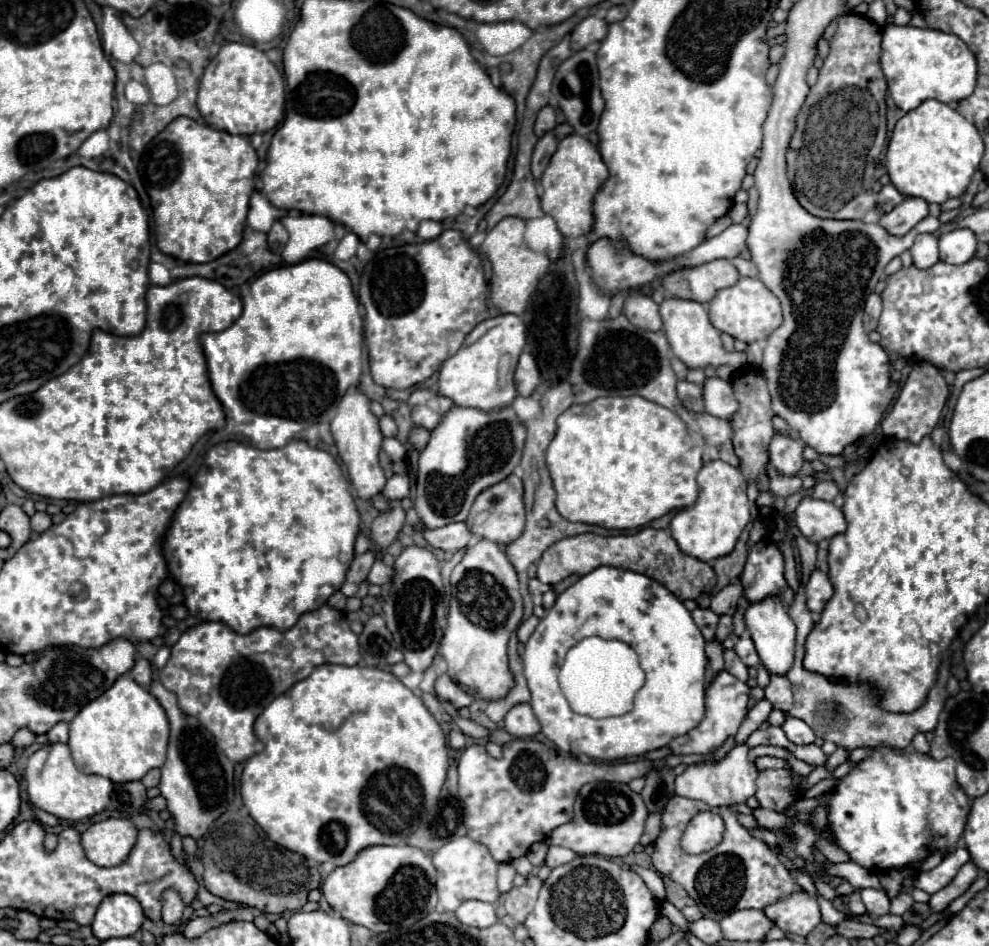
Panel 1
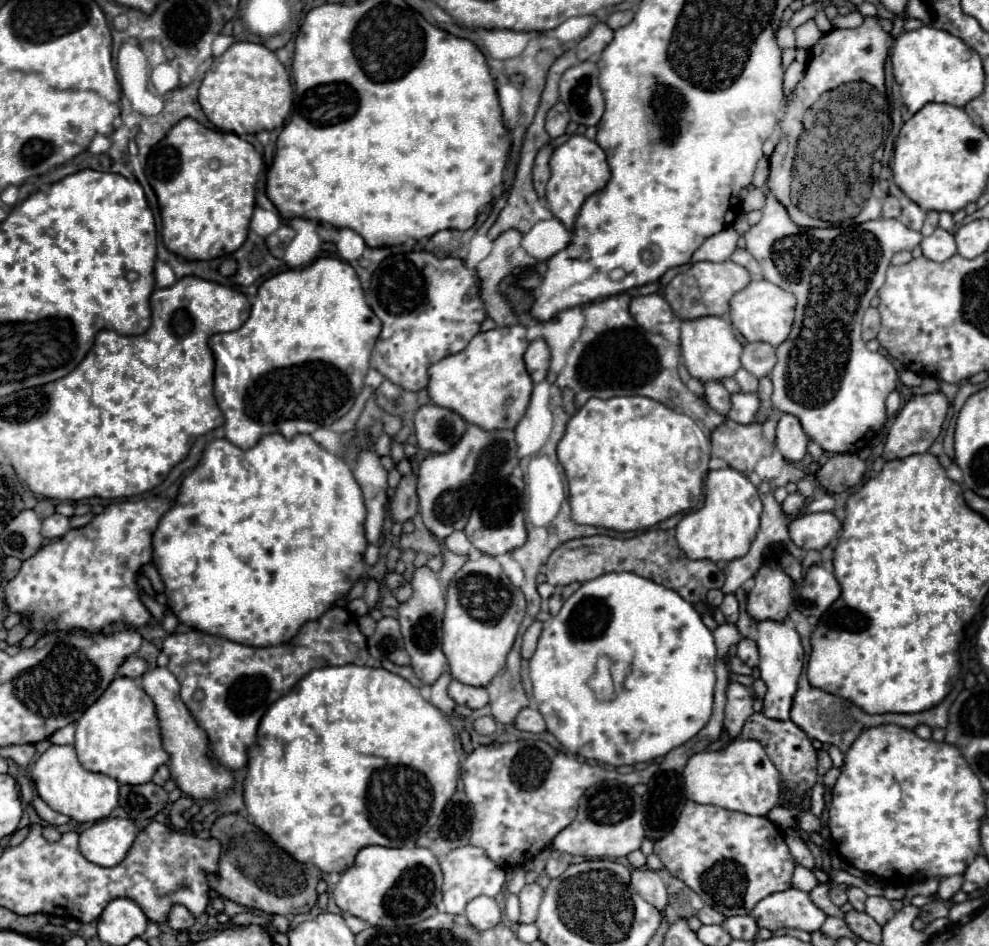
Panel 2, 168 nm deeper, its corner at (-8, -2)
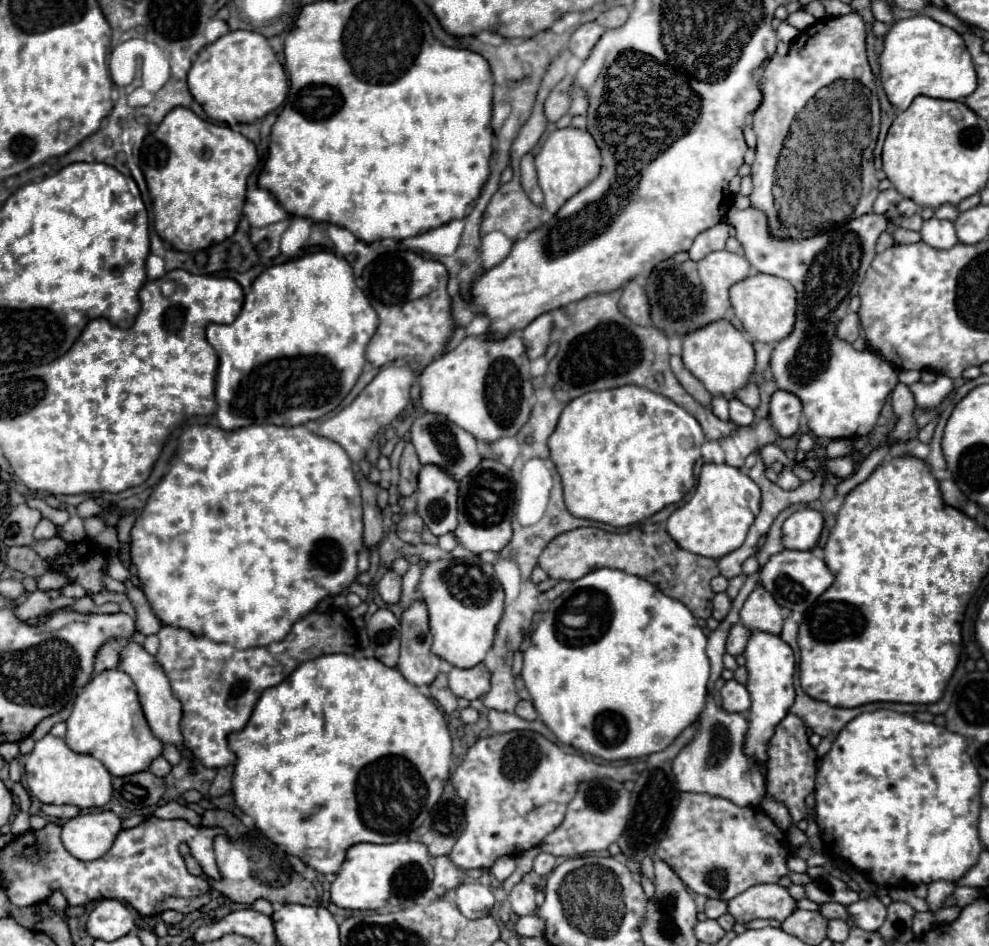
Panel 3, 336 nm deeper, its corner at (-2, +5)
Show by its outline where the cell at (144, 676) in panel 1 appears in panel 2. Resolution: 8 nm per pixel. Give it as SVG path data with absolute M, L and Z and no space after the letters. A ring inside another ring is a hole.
M129 656L129 658L125 658L125 662L119 666L117 674L137 680L137 678L143 676L145 670L147 670L147 662L145 662L145 660L141 660L141 658L137 658L137 656Z

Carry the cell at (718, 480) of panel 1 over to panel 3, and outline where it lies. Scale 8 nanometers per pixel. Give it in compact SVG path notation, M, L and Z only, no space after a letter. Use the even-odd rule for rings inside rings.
M705 463L699 473L699 483L693 497L667 519L667 533L689 553L719 559L743 545L747 531L759 513L761 491L755 481L741 469L731 465Z

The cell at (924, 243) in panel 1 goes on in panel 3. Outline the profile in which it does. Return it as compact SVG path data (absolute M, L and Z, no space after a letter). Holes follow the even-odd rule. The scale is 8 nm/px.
M931 217L923 223L921 239L935 249L951 249L957 243L953 223L945 219L937 219L937 217Z

